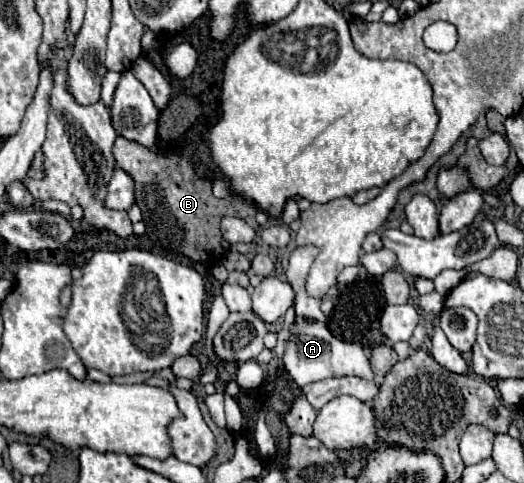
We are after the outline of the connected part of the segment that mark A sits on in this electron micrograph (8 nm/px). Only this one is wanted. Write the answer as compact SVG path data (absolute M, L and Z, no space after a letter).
M296 316L290 324L290 338L286 342L284 350L284 368L294 378L294 382L302 388L310 382L318 382L332 376L344 376L344 374L356 374L362 378L372 378L372 370L368 364L368 356L364 354L364 348L356 342L344 342L330 334L326 324Z

